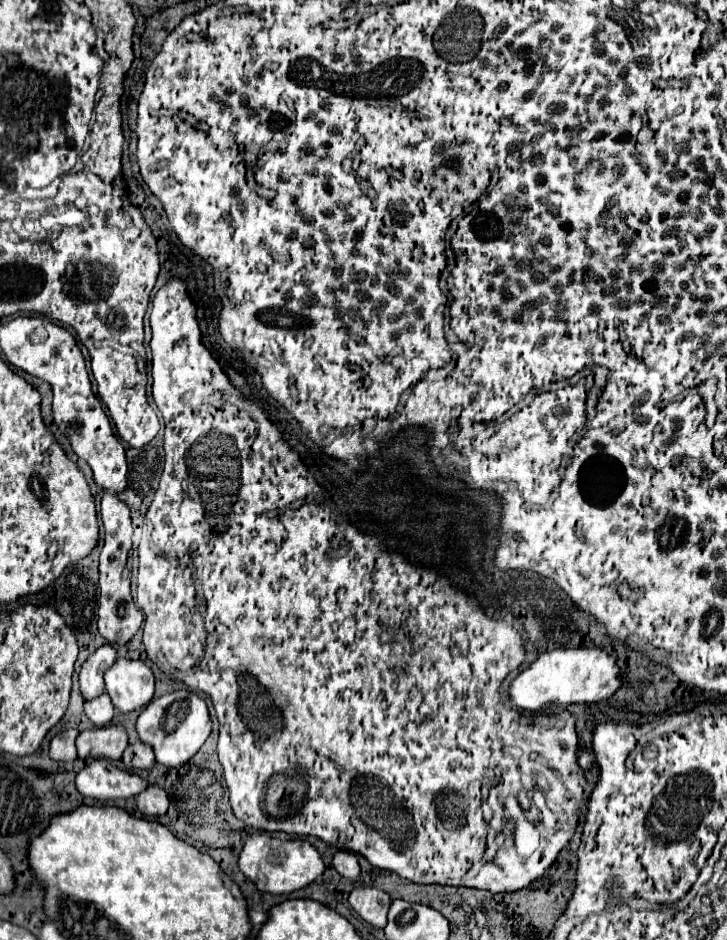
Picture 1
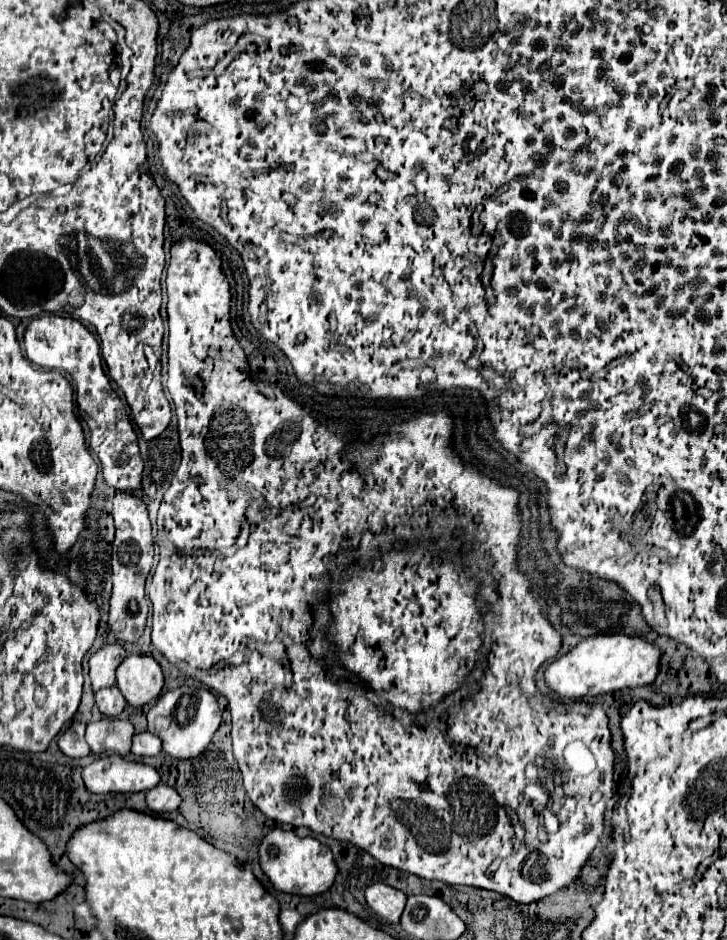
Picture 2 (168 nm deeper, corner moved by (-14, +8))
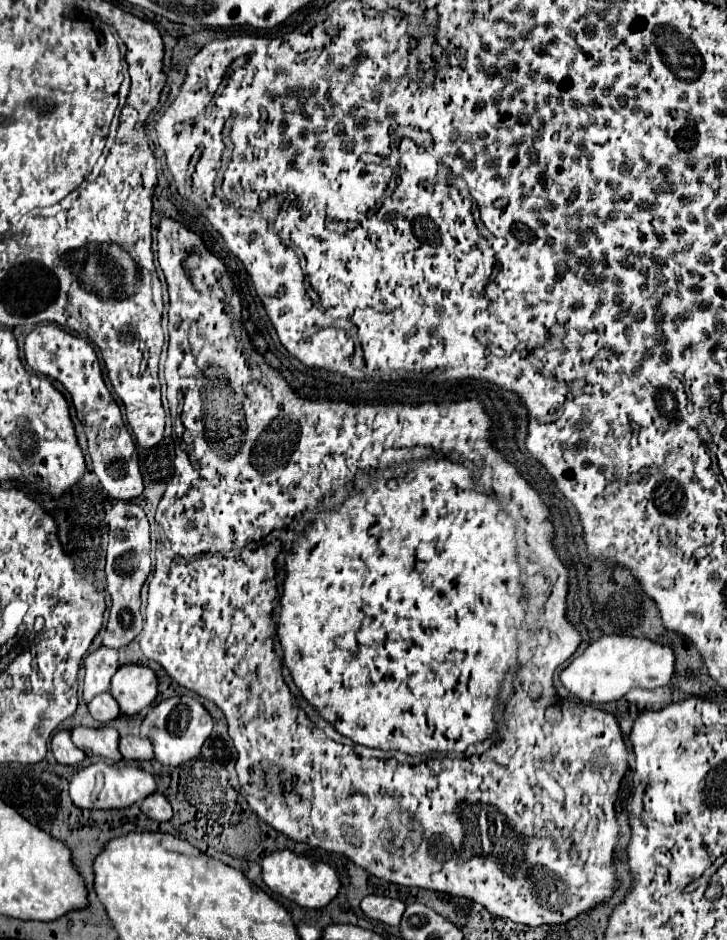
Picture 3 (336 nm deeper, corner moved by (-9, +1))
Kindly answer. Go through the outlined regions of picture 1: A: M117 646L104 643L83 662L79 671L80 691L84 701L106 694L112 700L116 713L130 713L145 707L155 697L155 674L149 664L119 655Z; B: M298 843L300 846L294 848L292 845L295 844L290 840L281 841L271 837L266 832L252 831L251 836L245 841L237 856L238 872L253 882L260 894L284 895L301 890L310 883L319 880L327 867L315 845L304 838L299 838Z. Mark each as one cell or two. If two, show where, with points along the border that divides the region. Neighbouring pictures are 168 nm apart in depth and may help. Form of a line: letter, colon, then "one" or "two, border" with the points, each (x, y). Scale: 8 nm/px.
A: two, border (119, 655), (104, 673), (105, 693)
B: one

